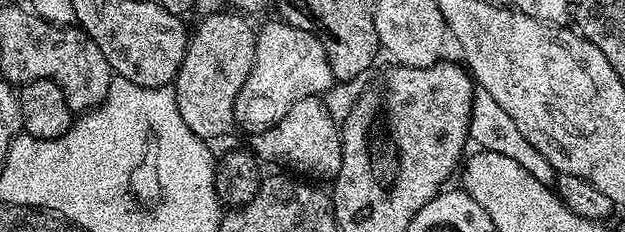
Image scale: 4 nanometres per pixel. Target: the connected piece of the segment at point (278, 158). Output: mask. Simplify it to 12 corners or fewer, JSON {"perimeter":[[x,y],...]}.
{"perimeter":[[323,101],[295,102],[250,136],[260,162],[333,179],[342,132]]}

